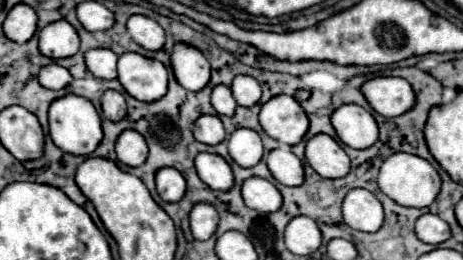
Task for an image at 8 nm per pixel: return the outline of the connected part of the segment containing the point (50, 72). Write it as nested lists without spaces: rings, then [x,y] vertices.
[[[57,63],[43,67],[39,71],[39,83],[47,89],[65,89],[67,85],[71,85],[71,81],[73,81],[73,75]]]

